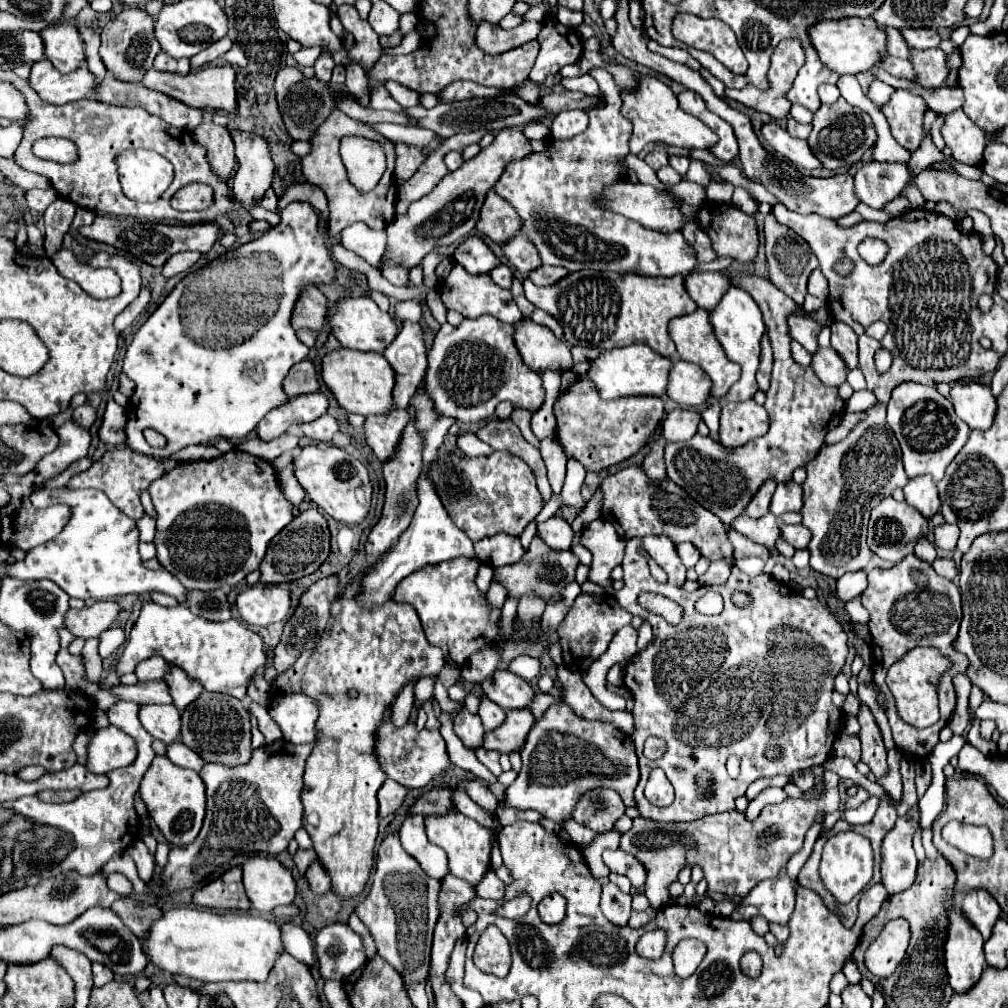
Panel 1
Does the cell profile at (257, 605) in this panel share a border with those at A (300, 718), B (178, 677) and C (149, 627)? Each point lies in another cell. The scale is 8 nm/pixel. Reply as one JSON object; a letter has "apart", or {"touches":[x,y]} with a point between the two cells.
{"A":"apart","B":"apart","C":{"touches":[242,621]}}

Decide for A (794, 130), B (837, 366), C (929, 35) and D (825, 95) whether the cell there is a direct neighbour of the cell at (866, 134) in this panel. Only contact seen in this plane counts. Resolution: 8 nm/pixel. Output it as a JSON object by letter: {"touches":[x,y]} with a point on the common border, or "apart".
{"A":{"touches":[810,131]},"B":"apart","C":"apart","D":{"touches":[832,102]}}

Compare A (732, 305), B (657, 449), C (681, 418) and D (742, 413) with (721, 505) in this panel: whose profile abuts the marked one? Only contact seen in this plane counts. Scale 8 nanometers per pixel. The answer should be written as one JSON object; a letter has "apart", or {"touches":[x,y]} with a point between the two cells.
{"A":{"touches":[754,300]},"B":{"touches":[663,459]},"C":{"touches":[683,440]},"D":{"touches":[753,438]}}

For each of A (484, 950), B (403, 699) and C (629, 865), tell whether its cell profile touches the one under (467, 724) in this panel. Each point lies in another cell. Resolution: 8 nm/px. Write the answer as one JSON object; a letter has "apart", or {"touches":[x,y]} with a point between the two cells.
{"A":"apart","B":"apart","C":"apart"}

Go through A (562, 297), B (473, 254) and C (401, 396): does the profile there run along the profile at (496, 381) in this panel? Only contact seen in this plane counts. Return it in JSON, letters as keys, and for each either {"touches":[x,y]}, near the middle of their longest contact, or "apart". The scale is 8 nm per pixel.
{"A":"apart","B":"apart","C":{"touches":[425,370]}}

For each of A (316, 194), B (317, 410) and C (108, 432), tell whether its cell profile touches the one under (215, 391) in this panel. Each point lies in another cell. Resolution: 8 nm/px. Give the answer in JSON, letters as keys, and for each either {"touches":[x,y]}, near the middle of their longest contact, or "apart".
{"A":{"touches":[298,200]},"B":{"touches":[268,411]},"C":{"touches":[124,426]}}

